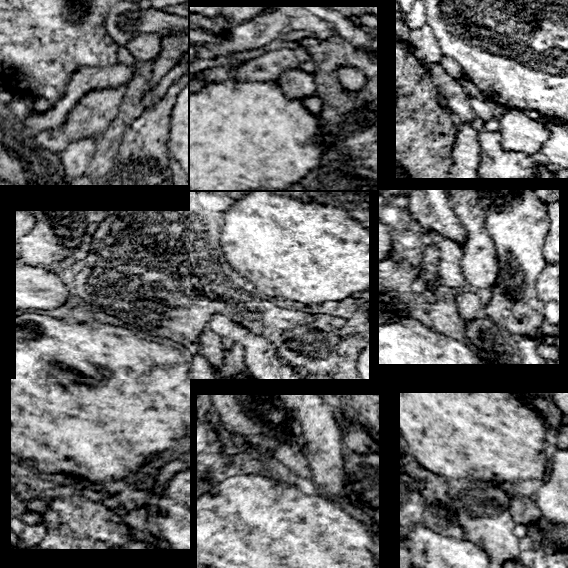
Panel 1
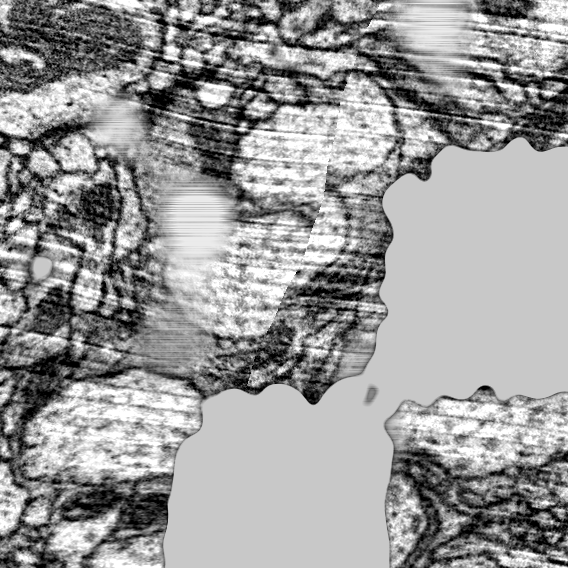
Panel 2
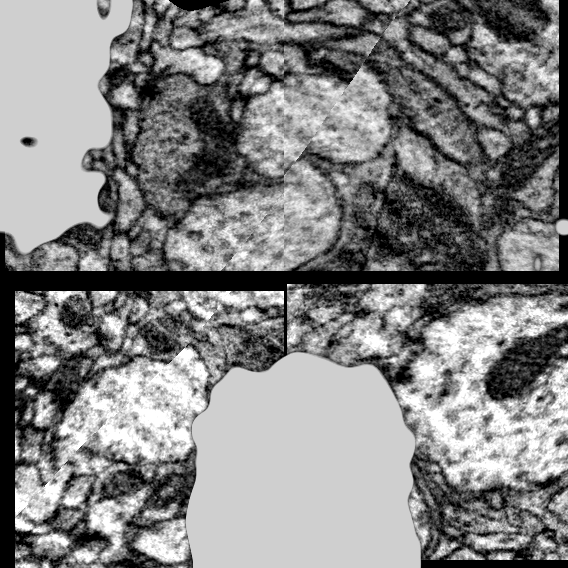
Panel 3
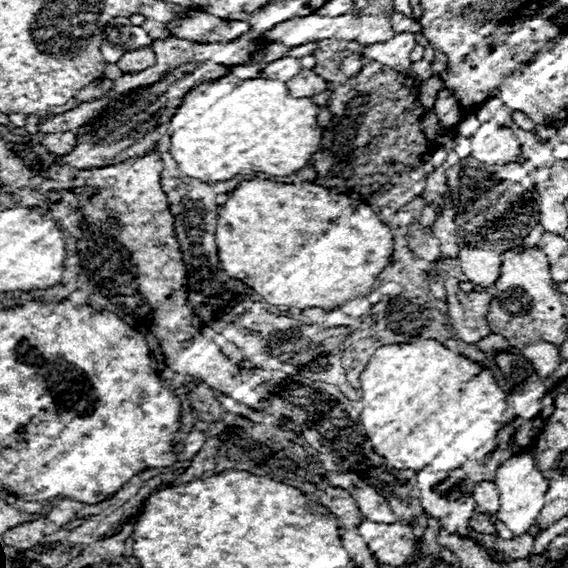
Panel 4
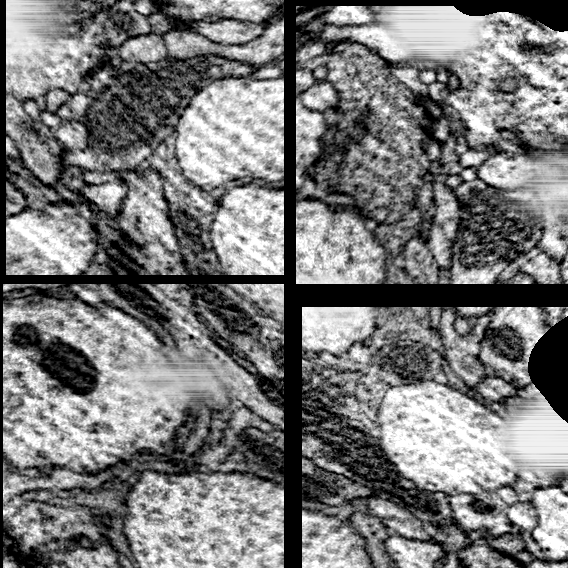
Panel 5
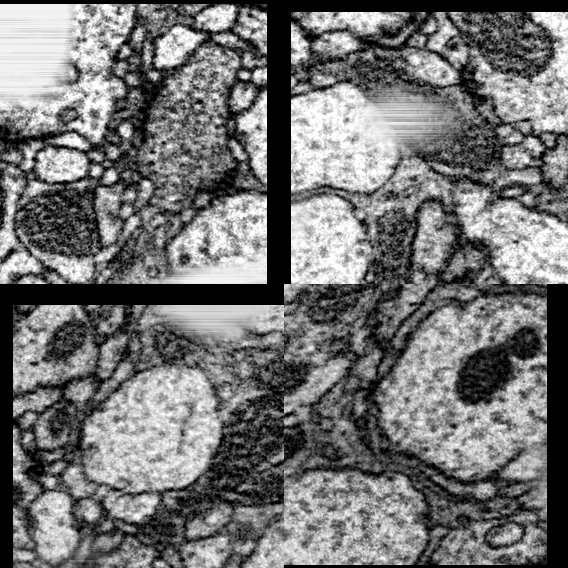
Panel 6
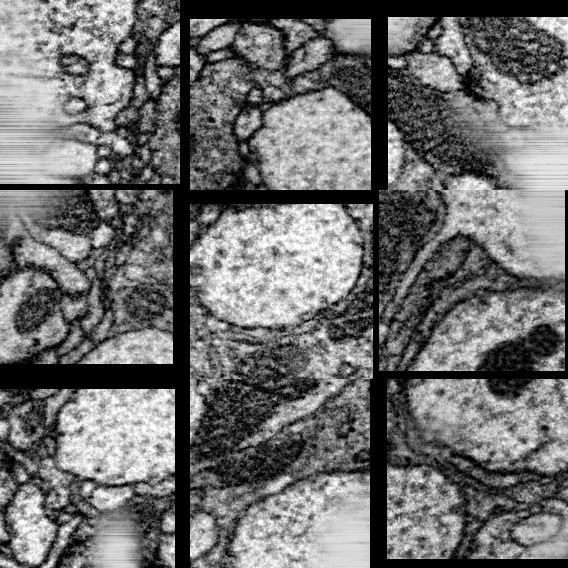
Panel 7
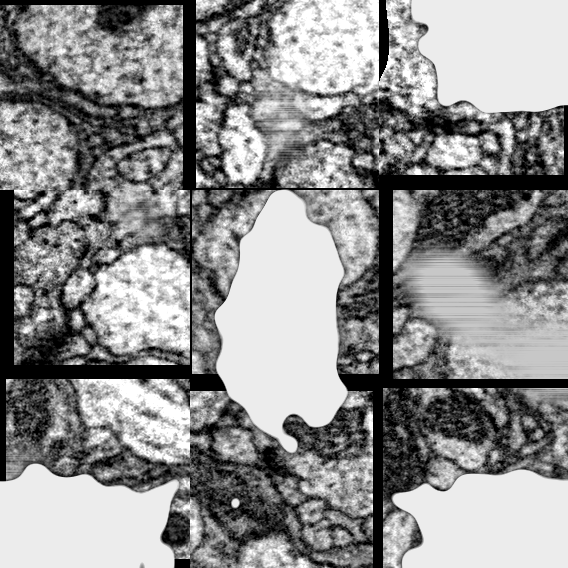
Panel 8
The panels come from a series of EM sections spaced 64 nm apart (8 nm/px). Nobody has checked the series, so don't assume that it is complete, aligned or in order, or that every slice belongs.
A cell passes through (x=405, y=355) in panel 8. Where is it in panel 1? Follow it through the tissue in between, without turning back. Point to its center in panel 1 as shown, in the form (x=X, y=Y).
(x=445, y=559)

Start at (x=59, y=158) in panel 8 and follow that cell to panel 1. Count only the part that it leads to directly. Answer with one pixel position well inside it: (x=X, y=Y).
(x=260, y=562)

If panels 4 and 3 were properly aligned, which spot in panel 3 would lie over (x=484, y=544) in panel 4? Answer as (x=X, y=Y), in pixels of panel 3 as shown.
(x=74, y=540)

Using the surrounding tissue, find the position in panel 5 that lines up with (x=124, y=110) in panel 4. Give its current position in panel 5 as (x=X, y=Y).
(x=133, y=103)

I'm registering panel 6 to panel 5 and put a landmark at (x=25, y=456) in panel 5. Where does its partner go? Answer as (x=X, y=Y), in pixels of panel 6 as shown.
(x=521, y=470)

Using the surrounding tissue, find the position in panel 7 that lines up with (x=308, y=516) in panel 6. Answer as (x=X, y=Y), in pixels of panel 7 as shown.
(x=320, y=520)

